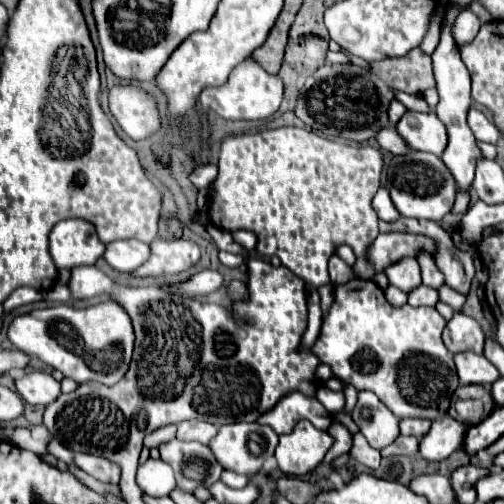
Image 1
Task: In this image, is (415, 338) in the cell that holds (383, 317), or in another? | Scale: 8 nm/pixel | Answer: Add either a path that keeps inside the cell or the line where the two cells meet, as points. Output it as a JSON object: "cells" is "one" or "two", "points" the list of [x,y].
{"cells":"one","points":[[401,340]]}

